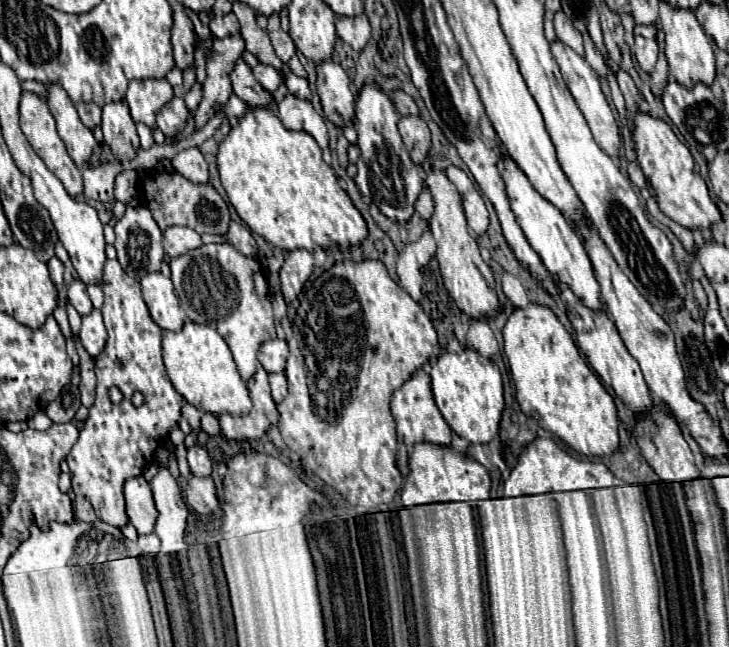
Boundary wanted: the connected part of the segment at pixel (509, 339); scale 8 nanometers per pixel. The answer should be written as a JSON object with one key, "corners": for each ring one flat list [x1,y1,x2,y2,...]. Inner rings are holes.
{"corners":[[529,303,527,309,515,309,503,329,503,337,505,355,515,381,515,399,521,411,539,421,545,431,563,439,577,453,611,455,619,445,613,397,589,369,555,313,537,303]]}

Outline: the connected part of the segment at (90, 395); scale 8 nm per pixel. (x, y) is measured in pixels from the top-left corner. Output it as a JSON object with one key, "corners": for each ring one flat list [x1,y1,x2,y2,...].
{"corners":[[75,337,75,349,77,349,79,361,81,361,81,385,79,385,79,389,81,389,81,403,85,407,91,407,93,401,95,401,95,383,97,383,95,371,93,371,95,365,93,365,93,359,83,349,79,337]]}

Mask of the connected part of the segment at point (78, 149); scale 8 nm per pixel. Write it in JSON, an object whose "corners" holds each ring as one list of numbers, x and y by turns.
{"corners":[[53,83,47,87,47,91,49,91,47,105,57,121,59,137,63,139,69,157,75,161,75,165,79,169,83,169,83,167,87,167,93,151,97,149,97,141,95,141,91,129,87,129,81,123,77,109,67,99,67,93,63,91,63,87,59,87,59,83]]}

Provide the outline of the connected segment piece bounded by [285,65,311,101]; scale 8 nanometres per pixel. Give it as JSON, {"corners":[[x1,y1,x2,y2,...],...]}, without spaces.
{"corners":[[287,65,285,75,287,75,285,85,287,85,289,93,291,93,291,95,295,95,295,97,299,97,299,99,307,99,307,101,311,101,311,89,309,89,307,81,305,81,305,79,301,79,301,77,295,77,295,75,291,73,291,69,289,69,289,65]]}

